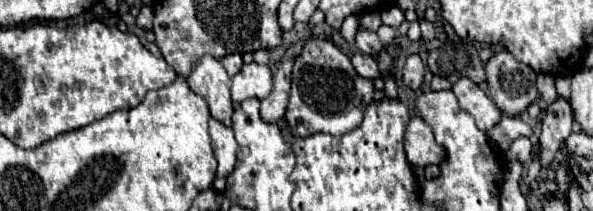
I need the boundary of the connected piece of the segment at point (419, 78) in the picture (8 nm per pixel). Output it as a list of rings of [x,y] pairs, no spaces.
[[[409,55],[407,63],[403,67],[403,85],[417,91],[423,83],[423,71],[425,71],[425,67],[423,67],[419,55]]]

